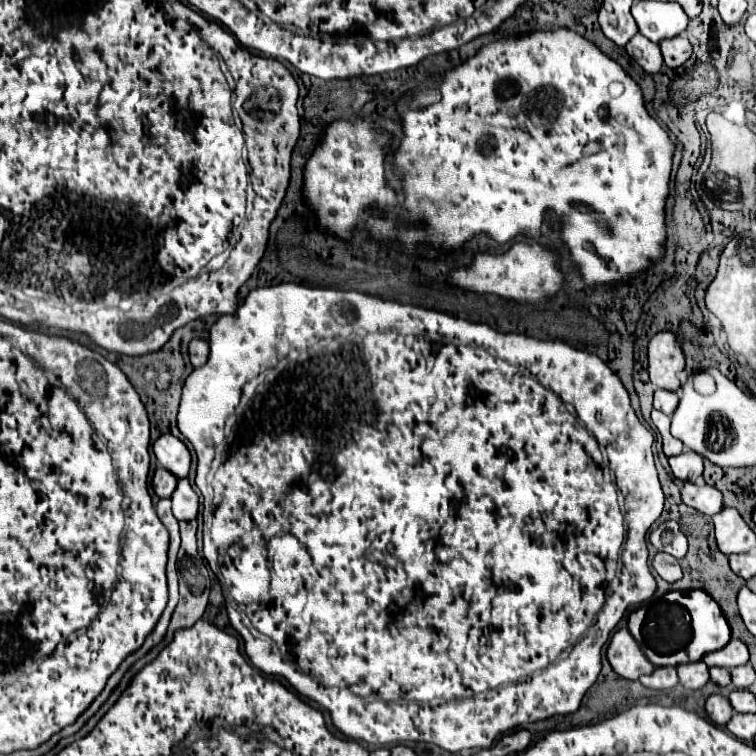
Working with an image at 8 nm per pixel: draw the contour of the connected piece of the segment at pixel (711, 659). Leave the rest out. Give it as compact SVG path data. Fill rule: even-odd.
M732 639L726 647L722 647L720 651L712 651L708 655L704 655L702 659L708 667L724 667L724 669L732 669L732 667L740 667L740 665L746 665L748 663L748 647L738 641L738 639Z

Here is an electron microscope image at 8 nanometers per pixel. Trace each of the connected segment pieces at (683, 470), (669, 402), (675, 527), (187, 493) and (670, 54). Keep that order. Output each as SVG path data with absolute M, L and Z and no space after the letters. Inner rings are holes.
M686 451L682 455L676 455L676 457L670 457L670 467L672 467L672 473L676 479L680 481L690 481L690 483L696 483L698 477L702 477L702 457L696 455L694 451Z
M658 389L654 393L654 409L662 411L664 415L672 415L676 411L676 405L678 405L676 393L670 393L670 391L664 391L664 389Z
M666 521L662 525L658 525L652 533L650 533L650 543L664 553L670 553L672 557L676 557L678 561L686 557L688 553L688 541L686 535L680 531L680 525L676 521Z
M180 479L176 491L172 493L172 513L176 519L192 521L198 513L198 495L190 487L188 479Z
M676 35L672 39L664 39L660 43L660 49L662 49L662 57L664 57L664 63L668 67L680 67L690 55L692 55L692 47L690 47L690 41L684 37L684 35Z

